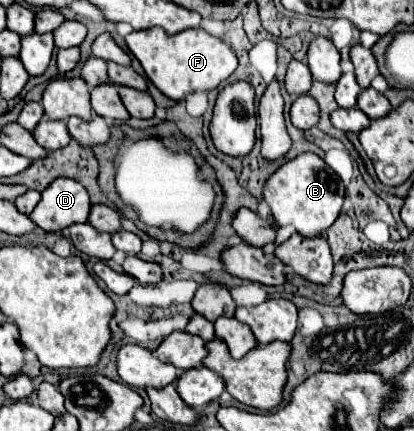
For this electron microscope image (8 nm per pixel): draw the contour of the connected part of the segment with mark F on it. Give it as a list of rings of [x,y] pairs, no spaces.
[[[148,28],[128,34],[126,44],[142,64],[148,80],[164,96],[176,102],[184,100],[186,94],[190,92],[198,92],[198,90],[208,92],[218,88],[238,66],[232,48],[224,40],[210,36],[202,28],[190,28],[186,32],[178,32],[176,36],[168,36],[162,28]]]

